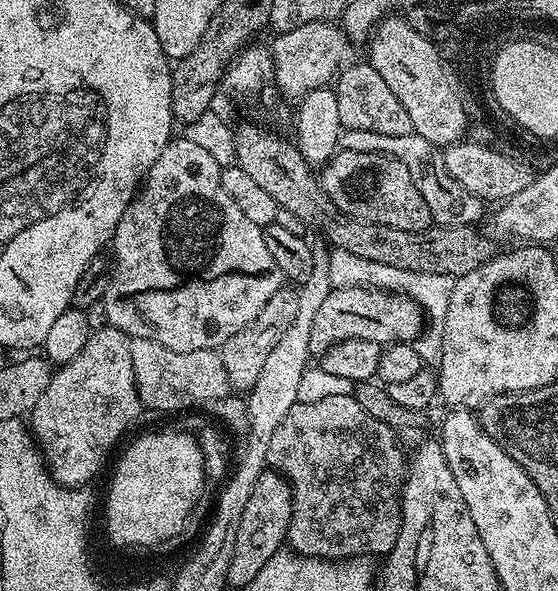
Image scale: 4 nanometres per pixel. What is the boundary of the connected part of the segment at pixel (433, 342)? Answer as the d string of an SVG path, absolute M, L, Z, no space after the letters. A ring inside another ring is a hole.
M331 248L327 257L329 258L329 278L332 288L382 288L384 292L399 292L403 296L413 298L413 302L419 304L426 317L423 331L413 341L415 349L417 354L421 354L424 365L438 365L445 343L443 328L445 329L447 324L449 298L453 294L456 277L401 270L385 262L369 262L369 258L360 258L358 254L349 254L349 250L340 248Z

